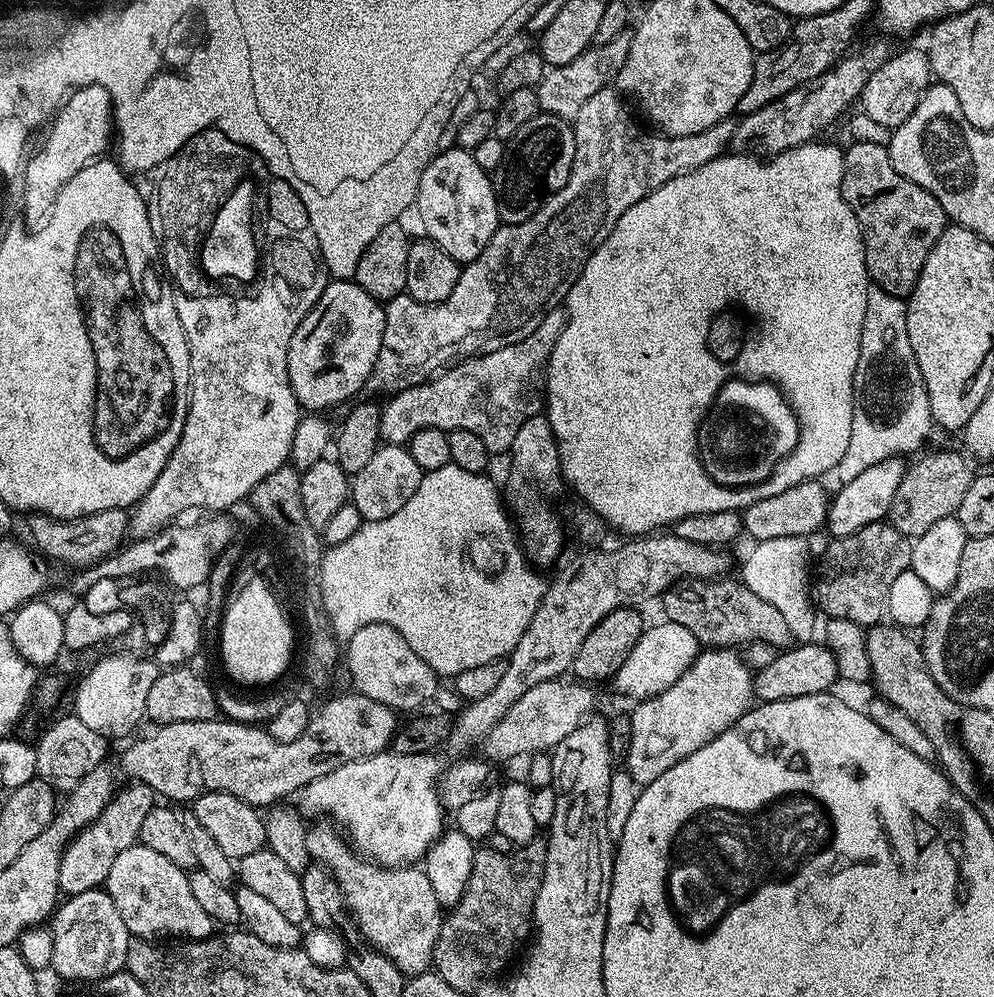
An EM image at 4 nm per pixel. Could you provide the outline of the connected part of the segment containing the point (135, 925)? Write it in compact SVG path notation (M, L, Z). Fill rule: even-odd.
M142 843L133 844L131 848L122 850L118 858L114 858L114 866L110 866L106 881L106 891L114 906L118 906L118 914L122 914L129 937L160 942L165 939L163 936L176 936L172 938L187 942L206 940L213 935L214 921L194 899L188 872L174 866L170 858L162 858L162 854Z

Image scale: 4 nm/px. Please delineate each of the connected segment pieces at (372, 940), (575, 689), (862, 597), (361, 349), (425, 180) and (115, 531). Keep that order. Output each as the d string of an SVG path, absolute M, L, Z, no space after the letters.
M316 818L305 827L304 833L306 834L306 850L310 850L313 861L326 871L328 871L333 878L336 879L337 884L341 888L341 893L344 896L345 906L352 914L352 919L356 921L356 927L360 929L360 935L364 937L367 943L371 944L381 956L390 958L390 962L394 962L394 966L398 966L398 970L402 970L405 977L411 978L429 971L432 968L432 955L434 954L434 946L440 937L440 926L442 923L442 909L438 898L434 894L433 888L430 886L430 878L424 873L423 867L420 866L405 866L402 868L385 868L383 864L377 864L363 856L352 847L347 835L331 819Z
M557 678L538 682L538 686L530 686L510 710L490 730L490 734L482 741L483 755L489 761L512 760L515 756L527 758L538 752L551 753L553 748L562 742L562 738L567 738L569 734L574 734L578 726L593 715L592 707L596 704L596 696L591 692L589 685L584 682L573 682L568 678Z
M879 520L854 534L827 541L828 549L814 572L814 603L825 617L871 626L885 619L890 585L912 566L912 545L892 524Z
M332 280L324 288L319 301L302 318L286 354L286 366L294 398L308 414L320 414L324 410L342 403L356 392L363 391L376 365L385 330L385 312L381 301L370 296L354 280Z
M451 147L438 151L430 166L422 170L414 212L420 215L428 231L425 232L427 239L442 246L450 258L463 266L482 254L501 222L491 175L484 172L478 162L474 162L469 149Z
M107 508L89 516L79 516L77 520L55 520L53 516L32 514L27 517L28 532L41 557L73 564L71 567L79 570L105 560L121 547L128 530L128 517L129 513L122 508Z

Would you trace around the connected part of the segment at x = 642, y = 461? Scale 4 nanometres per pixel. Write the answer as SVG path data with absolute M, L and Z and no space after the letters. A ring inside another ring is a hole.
M813 142L803 144L797 148L791 148L785 152L779 152L776 156L767 158L757 158L751 154L725 154L719 156L714 162L706 162L706 166L698 166L698 170L690 170L686 174L682 174L678 178L670 178L670 182L666 182L666 186L662 186L658 190L654 190L646 198L642 198L634 206L630 206L630 210L626 210L622 214L622 218L618 218L616 228L607 244L598 246L592 251L592 257L586 262L586 266L578 274L578 278L572 284L572 289L566 297L566 319L564 321L564 329L562 334L557 338L554 350L548 359L548 378L546 381L546 415L552 433L556 439L558 446L558 454L560 455L560 475L565 485L569 484L578 495L581 496L583 507L592 509L596 515L604 519L609 529L620 532L629 532L627 535L632 538L639 538L645 534L655 533L657 530L664 530L667 526L675 526L682 518L690 518L690 514L714 514L718 510L734 510L740 512L745 508L754 506L754 502L762 502L762 498L774 498L774 494L782 494L782 490L790 490L792 486L798 486L807 480L820 480L826 470L830 470L834 466L838 466L838 462L842 462L842 454L846 454L846 446L850 446L850 430L852 429L852 403L854 402L854 394L852 393L852 383L854 382L854 370L860 361L860 343L862 342L862 322L866 318L866 298L870 281L868 279L868 271L866 270L866 254L864 253L864 239L862 238L862 230L858 226L858 218L854 214L854 210L850 210L850 206L844 200L842 194L842 174L844 173L844 153L838 147L832 144L820 144L821 142ZM728 380L750 380L753 382L767 382L775 384L784 397L788 399L788 405L792 407L792 413L796 416L796 421L800 427L798 434L798 442L794 446L794 450L790 450L790 454L786 454L786 458L782 458L782 462L778 462L776 469L768 475L762 482L751 484L745 488L728 488L725 484L714 482L706 474L704 469L704 461L701 453L698 451L698 433L700 430L700 421L704 419L708 408L715 400L720 388Z

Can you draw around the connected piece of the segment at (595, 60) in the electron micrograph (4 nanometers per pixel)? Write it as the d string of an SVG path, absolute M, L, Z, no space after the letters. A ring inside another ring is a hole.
M623 32L618 34L618 38L610 38L610 42L605 44L593 43L592 47L578 54L578 58L574 58L574 62L566 66L548 68L540 84L535 87L540 111L561 116L569 122L575 120L578 110L582 110L582 105L589 98L594 98L598 90L609 87L615 81L626 62L626 54L630 54L631 41L632 32Z

